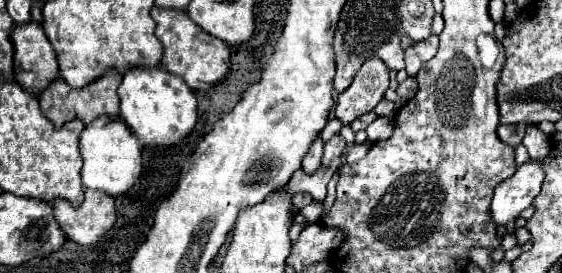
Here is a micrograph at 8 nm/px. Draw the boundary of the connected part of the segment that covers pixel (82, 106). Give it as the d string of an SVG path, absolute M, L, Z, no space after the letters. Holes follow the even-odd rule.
M109 70L103 78L91 82L89 86L79 88L79 90L69 88L63 80L55 80L55 82L53 82L45 92L41 92L41 96L39 96L41 112L53 122L55 128L61 128L65 122L75 120L75 118L79 118L83 124L91 124L93 120L97 120L97 116L117 116L117 114L119 114L117 88L119 88L121 80L123 80L123 74L113 72L113 70ZM51 110L57 110L59 114L47 114L47 112L51 112Z

